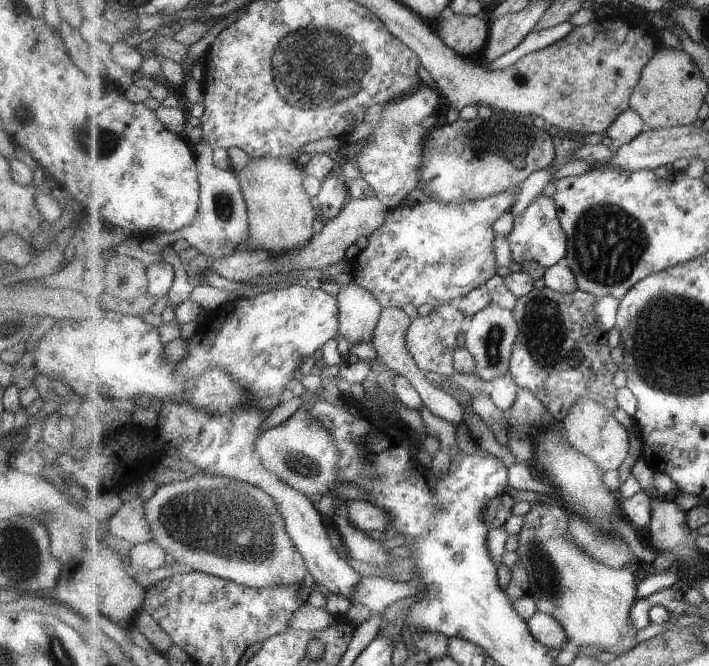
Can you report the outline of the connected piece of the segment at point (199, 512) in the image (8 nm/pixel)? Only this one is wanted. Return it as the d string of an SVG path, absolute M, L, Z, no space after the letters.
M195 474L189 480L157 486L144 507L155 542L190 571L209 573L251 588L303 586L308 572L306 560L286 531L286 522L274 500L250 484L217 475Z

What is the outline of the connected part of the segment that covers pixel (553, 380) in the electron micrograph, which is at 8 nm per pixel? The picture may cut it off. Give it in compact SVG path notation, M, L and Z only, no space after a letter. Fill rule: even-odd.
M544 286L518 299L513 312L521 327L514 344L510 371L519 387L528 388L562 423L570 408L583 397L617 410L613 378L620 366L611 358L607 331L599 326L597 297L584 290L560 293Z

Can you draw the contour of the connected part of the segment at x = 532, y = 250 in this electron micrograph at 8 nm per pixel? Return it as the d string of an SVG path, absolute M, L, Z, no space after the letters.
M538 194L521 216L514 219L513 230L507 236L514 262L533 260L547 269L564 260L568 253L566 230L560 220L557 203L553 197Z

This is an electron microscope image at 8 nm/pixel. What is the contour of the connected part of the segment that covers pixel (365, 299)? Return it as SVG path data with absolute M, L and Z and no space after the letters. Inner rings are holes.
M351 280L340 287L338 294L340 308L340 327L338 336L343 336L349 345L357 340L369 342L382 316L384 307L369 289Z

